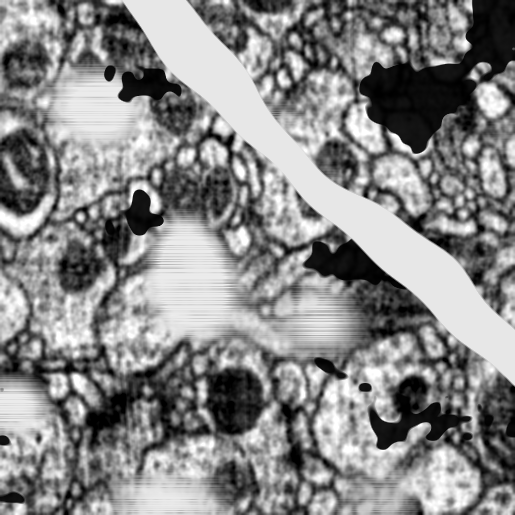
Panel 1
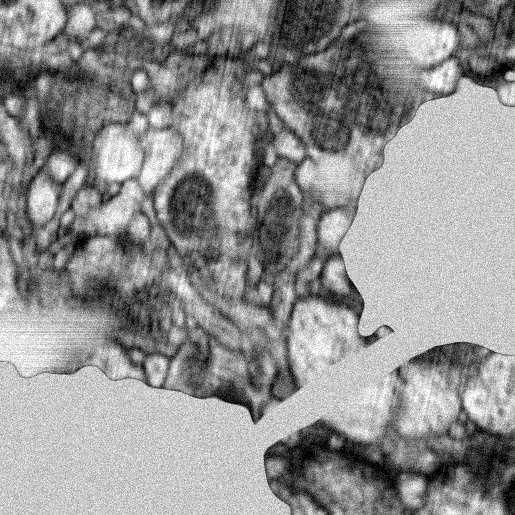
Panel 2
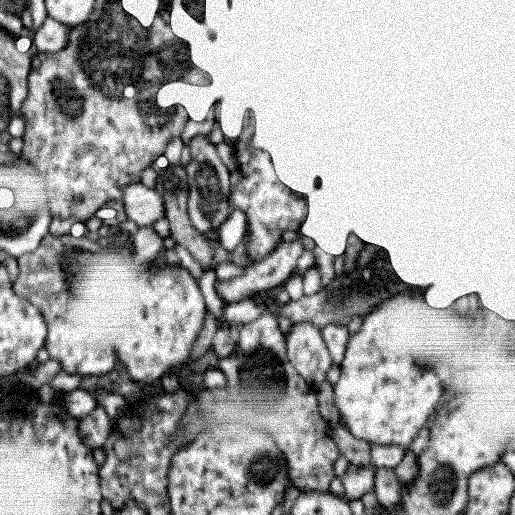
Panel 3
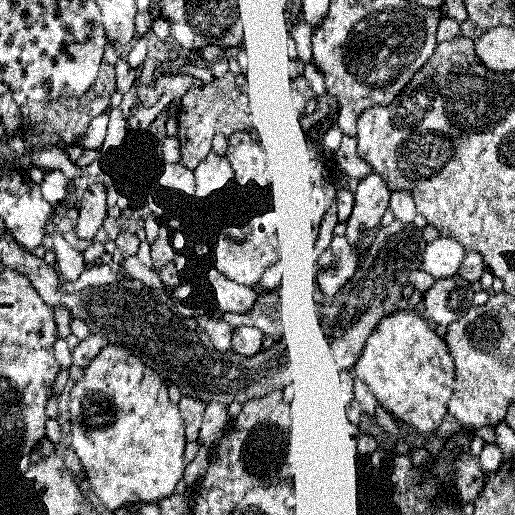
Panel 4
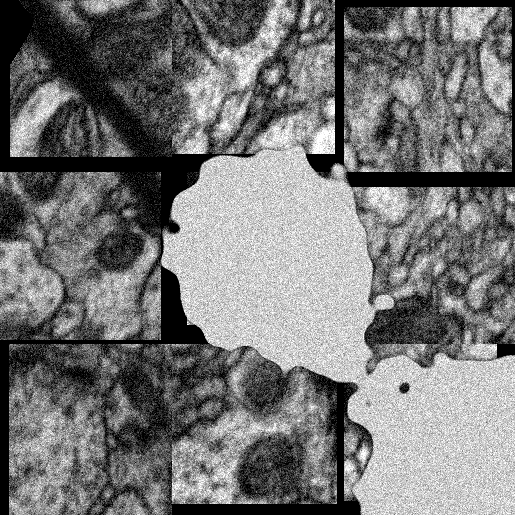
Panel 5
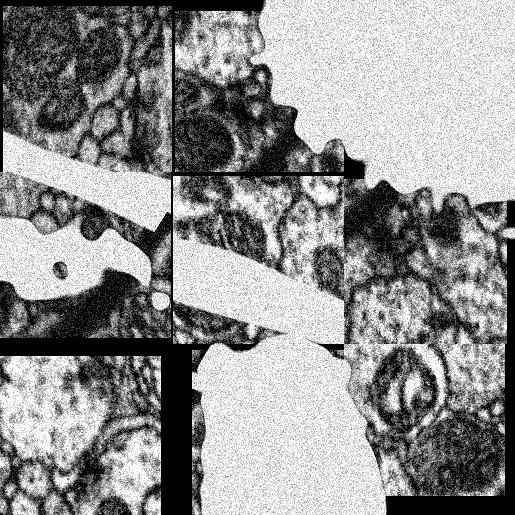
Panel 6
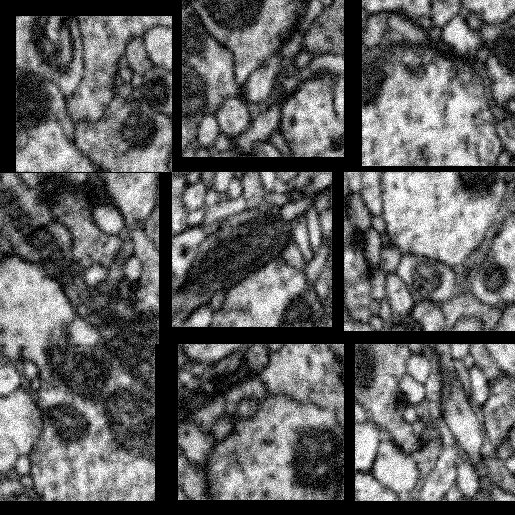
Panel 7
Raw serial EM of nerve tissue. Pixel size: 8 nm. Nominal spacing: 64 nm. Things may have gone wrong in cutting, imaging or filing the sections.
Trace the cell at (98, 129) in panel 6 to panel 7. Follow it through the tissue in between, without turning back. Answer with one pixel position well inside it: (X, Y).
(257, 87)

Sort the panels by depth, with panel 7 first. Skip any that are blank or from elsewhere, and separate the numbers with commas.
7, 5, 4, 1, 3, 2, 6

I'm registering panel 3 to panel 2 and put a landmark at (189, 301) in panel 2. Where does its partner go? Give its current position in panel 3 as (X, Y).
(299, 274)

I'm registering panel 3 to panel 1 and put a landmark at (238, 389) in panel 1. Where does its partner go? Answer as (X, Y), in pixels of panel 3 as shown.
(263, 369)

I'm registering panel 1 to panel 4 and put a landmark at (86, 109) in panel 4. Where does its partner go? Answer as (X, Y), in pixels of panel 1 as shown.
(500, 78)

